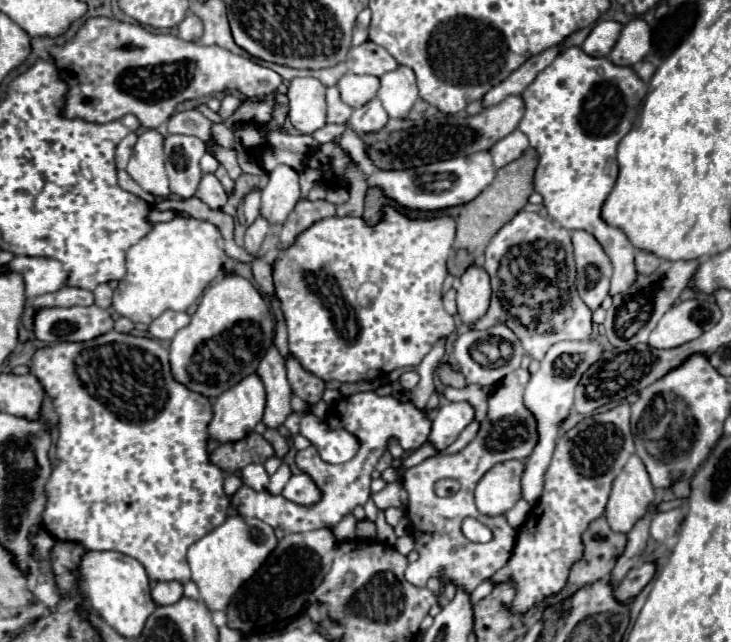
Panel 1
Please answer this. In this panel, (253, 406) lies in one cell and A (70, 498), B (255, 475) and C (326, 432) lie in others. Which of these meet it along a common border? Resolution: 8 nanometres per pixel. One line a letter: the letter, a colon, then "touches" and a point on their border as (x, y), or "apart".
A: touches (210, 421)
B: apart
C: apart

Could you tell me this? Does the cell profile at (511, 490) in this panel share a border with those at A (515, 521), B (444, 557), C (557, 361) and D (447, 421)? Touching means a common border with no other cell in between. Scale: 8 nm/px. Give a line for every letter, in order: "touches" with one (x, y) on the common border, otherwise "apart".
A: touches (513, 506)
B: touches (481, 478)
C: touches (520, 479)
D: apart

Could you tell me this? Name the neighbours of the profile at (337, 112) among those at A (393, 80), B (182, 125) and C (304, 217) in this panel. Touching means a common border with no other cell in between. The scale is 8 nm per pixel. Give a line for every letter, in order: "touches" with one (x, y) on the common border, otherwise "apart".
A: apart
B: apart
C: apart

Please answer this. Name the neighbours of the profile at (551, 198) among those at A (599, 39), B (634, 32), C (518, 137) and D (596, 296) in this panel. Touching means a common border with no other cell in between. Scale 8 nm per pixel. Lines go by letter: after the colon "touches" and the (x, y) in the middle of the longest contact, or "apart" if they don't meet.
A: touches (591, 55)
B: touches (619, 65)
C: touches (525, 135)
D: touches (603, 251)

